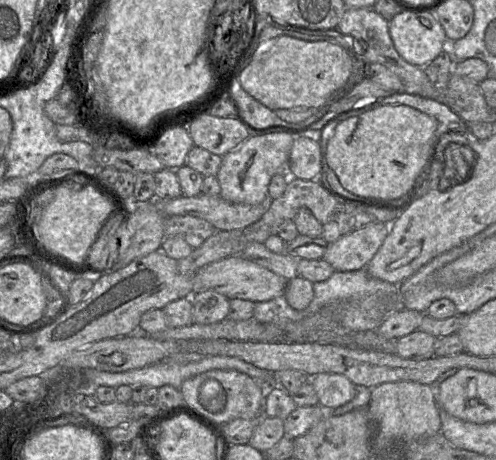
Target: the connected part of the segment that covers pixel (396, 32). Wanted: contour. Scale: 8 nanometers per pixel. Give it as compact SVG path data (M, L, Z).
M402 10L389 22L389 34L398 54L408 63L425 67L449 41L434 12Z

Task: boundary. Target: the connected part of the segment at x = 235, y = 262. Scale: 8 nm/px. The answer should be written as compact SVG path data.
M230 256L201 267L193 276L193 293L212 290L228 299L264 302L284 295L286 279L242 256Z

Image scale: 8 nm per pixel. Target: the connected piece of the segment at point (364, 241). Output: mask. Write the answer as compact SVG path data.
M372 222L328 243L322 257L336 271L364 269L389 233L390 225Z

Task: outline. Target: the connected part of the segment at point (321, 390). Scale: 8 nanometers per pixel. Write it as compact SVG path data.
M321 373L310 377L309 382L317 393L318 405L328 411L348 403L357 392L357 386L340 374Z

